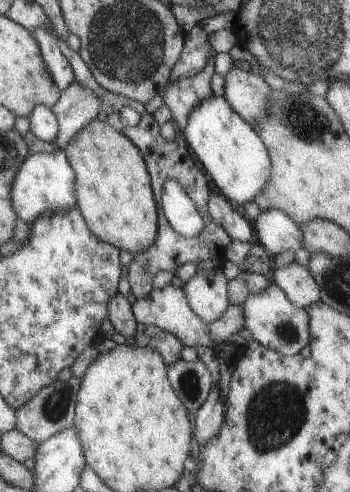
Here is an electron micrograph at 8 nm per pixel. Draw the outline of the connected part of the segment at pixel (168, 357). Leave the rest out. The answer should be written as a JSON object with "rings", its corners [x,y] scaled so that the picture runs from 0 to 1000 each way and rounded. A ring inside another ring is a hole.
{"rings":[[[394,657],[374,693],[391,705],[426,705],[454,713],[469,726],[471,738],[483,738],[483,742],[494,742],[517,730],[514,717],[526,705],[506,681],[457,665],[409,661],[409,657]]]}

